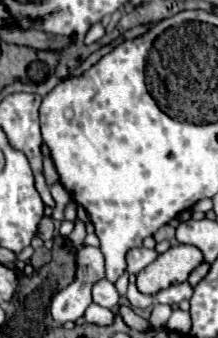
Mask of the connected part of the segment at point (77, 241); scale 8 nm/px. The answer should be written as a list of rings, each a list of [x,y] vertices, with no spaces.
[[[76,219],[75,221],[75,227],[72,233],[66,238],[66,241],[70,243],[75,247],[79,246],[85,239],[87,233],[85,230],[85,224],[79,220]]]

